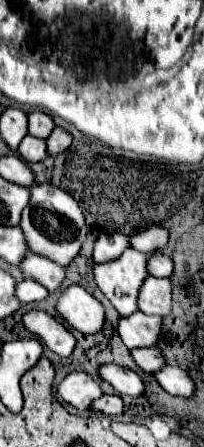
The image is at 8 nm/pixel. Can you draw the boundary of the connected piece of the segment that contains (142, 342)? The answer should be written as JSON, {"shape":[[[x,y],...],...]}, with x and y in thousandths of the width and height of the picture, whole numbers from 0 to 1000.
{"shape":[[[662,698],[662,702],[583,716],[574,743],[632,783],[740,779],[740,774],[770,774],[789,761],[799,711]]]}

